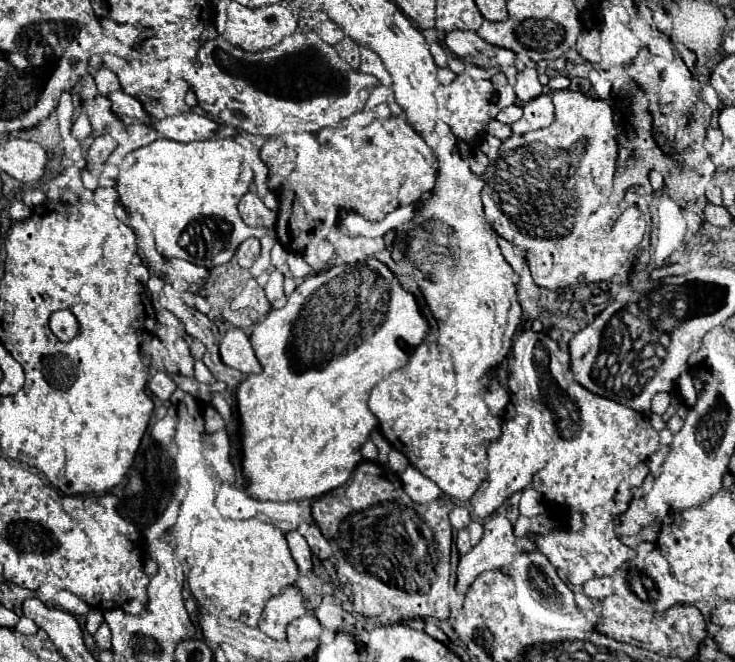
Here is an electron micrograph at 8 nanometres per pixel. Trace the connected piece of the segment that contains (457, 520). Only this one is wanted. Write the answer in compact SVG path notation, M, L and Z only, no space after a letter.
M455 506L453 512L451 512L451 516L449 516L449 520L451 520L451 526L453 526L455 530L461 530L461 528L465 528L465 526L473 520L473 516L471 516L471 512L469 512L467 508Z

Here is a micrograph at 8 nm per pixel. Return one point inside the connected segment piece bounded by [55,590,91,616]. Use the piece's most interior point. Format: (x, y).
(68, 601)

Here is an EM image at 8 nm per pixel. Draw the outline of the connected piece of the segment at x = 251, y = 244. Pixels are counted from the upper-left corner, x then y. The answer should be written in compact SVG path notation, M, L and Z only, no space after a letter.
M247 238L243 244L239 244L237 254L235 254L241 268L249 268L257 256L259 256L259 240L257 238Z

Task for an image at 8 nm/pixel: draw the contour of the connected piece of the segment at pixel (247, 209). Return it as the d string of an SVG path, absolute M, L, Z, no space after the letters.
M247 192L241 202L239 202L239 214L243 218L245 224L249 226L267 226L271 228L273 222L275 222L275 212L271 212L269 208L263 206L263 202L253 194L253 192Z

